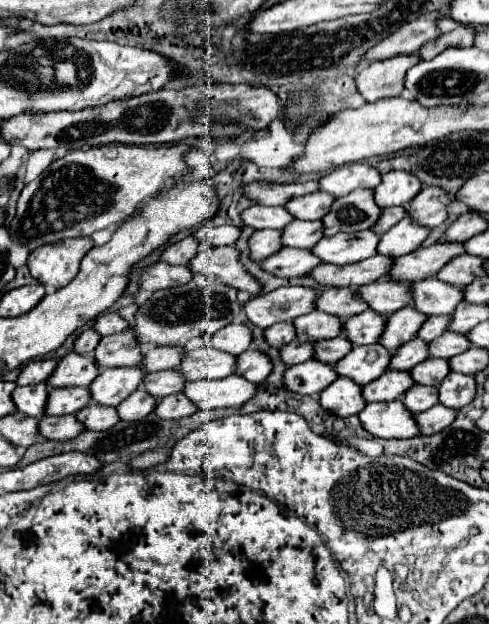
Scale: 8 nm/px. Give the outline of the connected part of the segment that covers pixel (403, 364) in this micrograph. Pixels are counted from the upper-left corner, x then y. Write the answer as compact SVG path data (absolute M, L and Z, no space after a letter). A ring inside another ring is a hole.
M415 337L415 339L411 339L409 343L405 343L403 347L397 349L397 353L391 357L389 369L395 369L395 371L411 371L417 363L425 361L427 357L429 357L427 345L419 337Z

